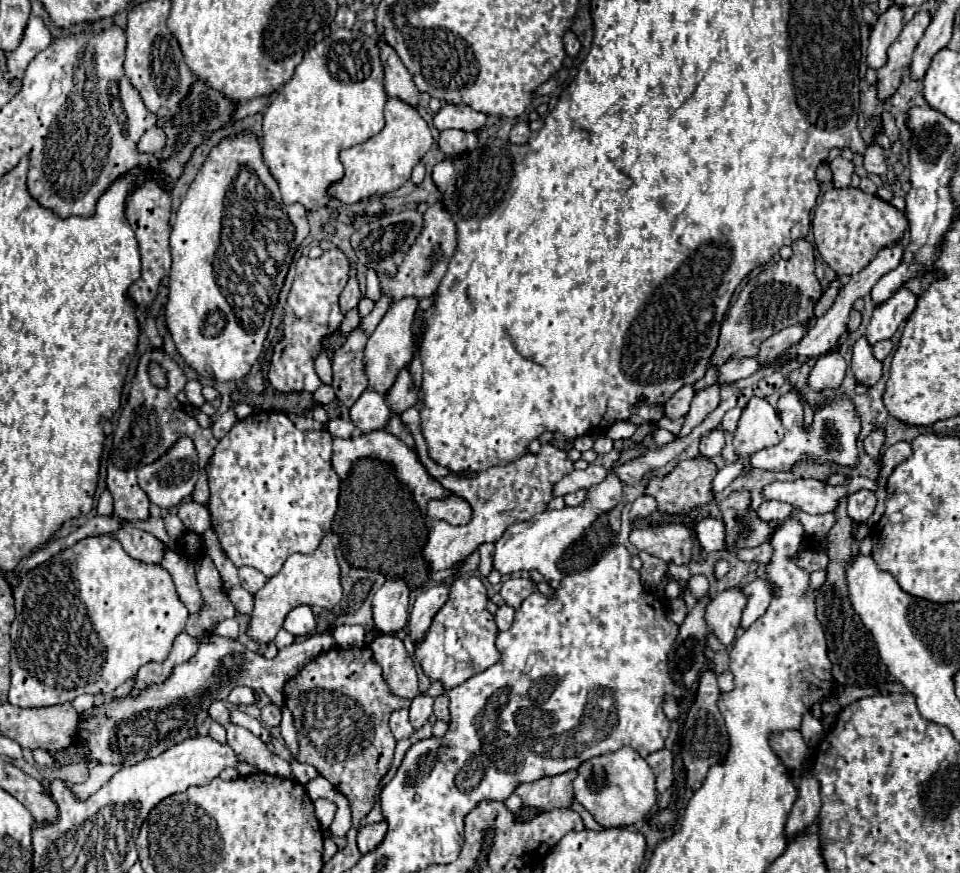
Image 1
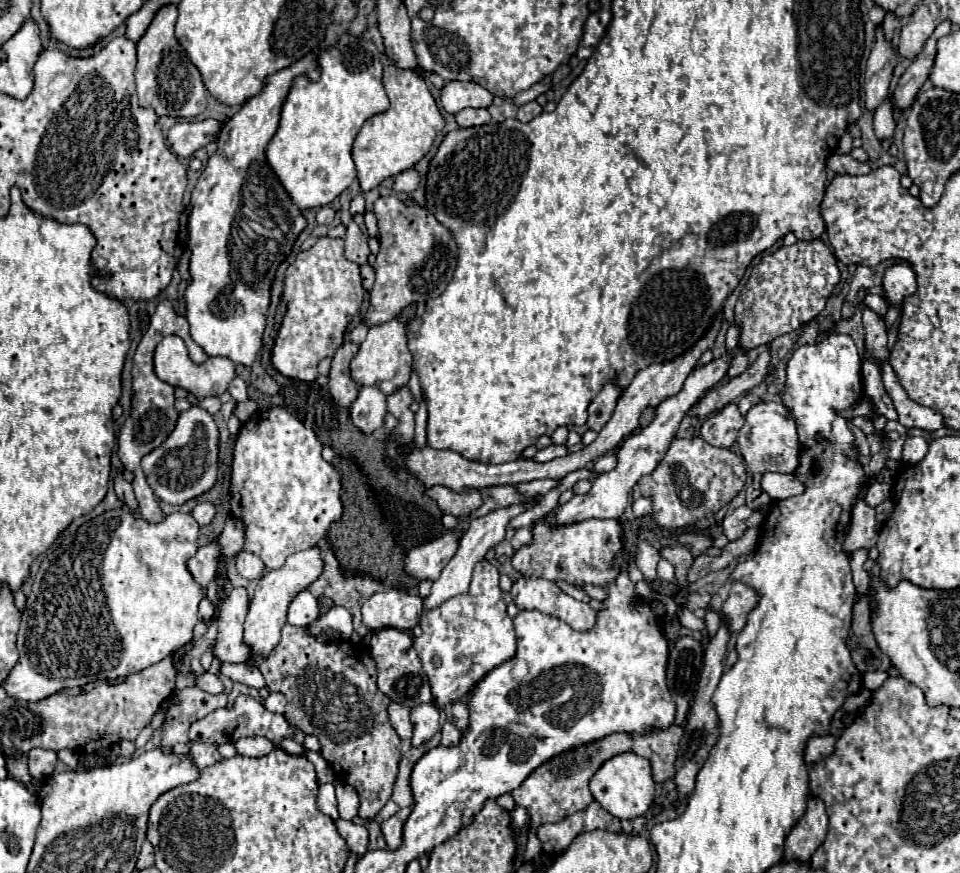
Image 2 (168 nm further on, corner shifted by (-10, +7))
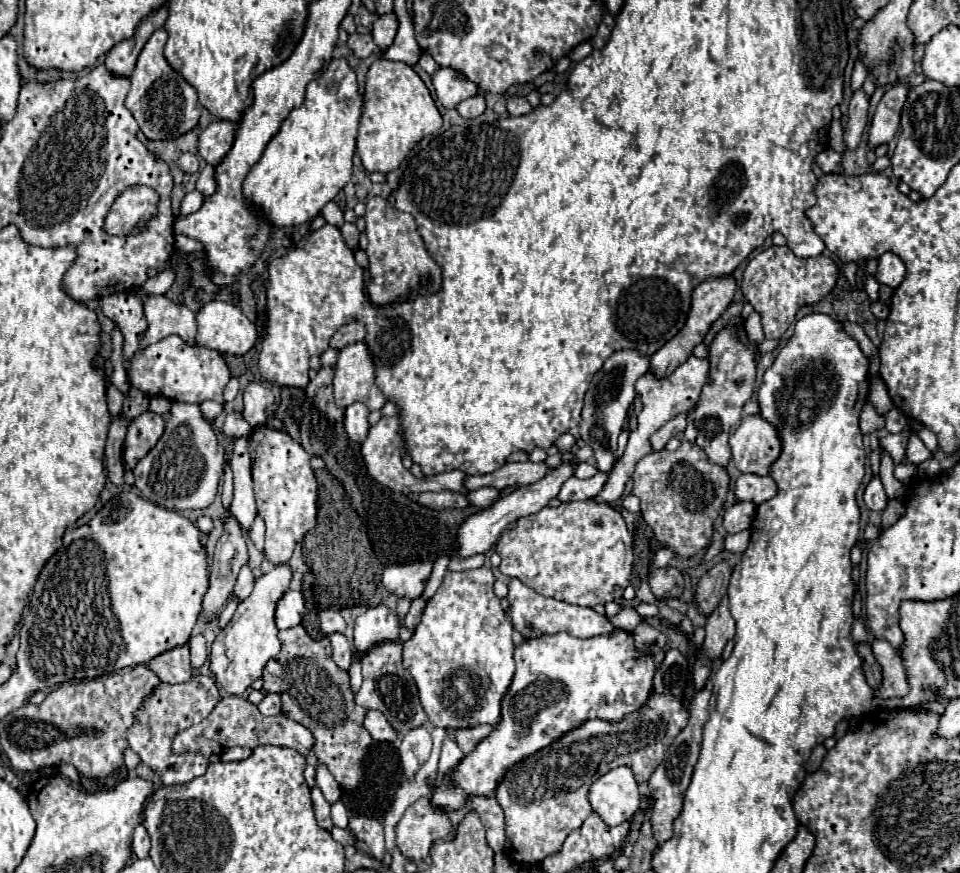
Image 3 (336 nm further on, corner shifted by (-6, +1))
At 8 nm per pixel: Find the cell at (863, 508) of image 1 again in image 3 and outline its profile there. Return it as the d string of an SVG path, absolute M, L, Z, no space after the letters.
M873 476L873 480L869 482L869 486L865 488L863 500L865 500L865 506L869 510L875 510L875 512L881 512L887 506L887 494L885 494L885 490L881 486L879 476Z

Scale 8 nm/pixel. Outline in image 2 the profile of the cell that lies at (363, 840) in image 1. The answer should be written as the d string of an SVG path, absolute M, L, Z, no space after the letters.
M403 808L395 816L391 816L387 822L381 824L383 836L385 836L387 846L391 850L397 850L401 846L401 842L403 842L403 824L409 818L409 814L411 814L411 808Z

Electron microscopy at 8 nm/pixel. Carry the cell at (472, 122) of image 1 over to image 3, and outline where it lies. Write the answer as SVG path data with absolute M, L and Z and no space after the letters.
M439 68L433 74L433 86L435 86L439 102L445 108L457 108L461 100L477 96L479 92L479 88L471 80L467 80L465 76L461 76L459 72L451 68Z

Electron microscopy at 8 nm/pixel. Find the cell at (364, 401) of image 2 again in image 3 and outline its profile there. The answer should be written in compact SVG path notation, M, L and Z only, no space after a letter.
M355 402L345 408L345 432L353 442L363 442L369 432L369 408Z

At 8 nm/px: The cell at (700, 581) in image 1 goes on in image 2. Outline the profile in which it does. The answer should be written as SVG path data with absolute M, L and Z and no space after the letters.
M707 608L707 616L705 616L705 626L707 626L707 632L709 632L709 636L711 636L711 638L715 636L715 632L717 632L717 628L719 628L719 624L721 624L721 618L719 618L719 614L717 614L715 610Z

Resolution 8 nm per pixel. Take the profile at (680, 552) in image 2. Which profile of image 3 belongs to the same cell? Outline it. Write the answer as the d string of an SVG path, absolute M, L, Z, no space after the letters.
M671 566L653 570L649 586L657 598L679 598L683 592L683 576L677 568Z

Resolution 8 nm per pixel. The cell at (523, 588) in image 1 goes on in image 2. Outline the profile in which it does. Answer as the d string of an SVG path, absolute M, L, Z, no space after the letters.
M521 576L513 582L511 598L519 610L539 610L567 622L573 630L589 630L597 622L597 610L565 594L555 582Z

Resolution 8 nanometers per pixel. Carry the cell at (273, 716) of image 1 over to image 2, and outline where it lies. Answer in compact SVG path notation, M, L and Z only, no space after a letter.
M271 692L269 698L265 700L265 708L269 712L275 712L275 714L283 714L285 712L285 704L287 704L287 700L283 698L283 694L277 694L277 692Z

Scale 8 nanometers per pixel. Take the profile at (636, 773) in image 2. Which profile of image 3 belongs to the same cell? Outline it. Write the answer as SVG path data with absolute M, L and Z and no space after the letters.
M619 766L603 774L591 786L589 802L609 826L619 826L621 822L631 820L641 806L641 794L631 768Z

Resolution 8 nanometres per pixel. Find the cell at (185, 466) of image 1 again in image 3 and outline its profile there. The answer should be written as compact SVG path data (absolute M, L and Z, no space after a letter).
M173 402L171 420L165 424L165 432L157 446L133 468L135 486L147 500L167 510L201 510L207 508L217 494L223 464L223 446L219 444L211 424L203 418L199 404Z

